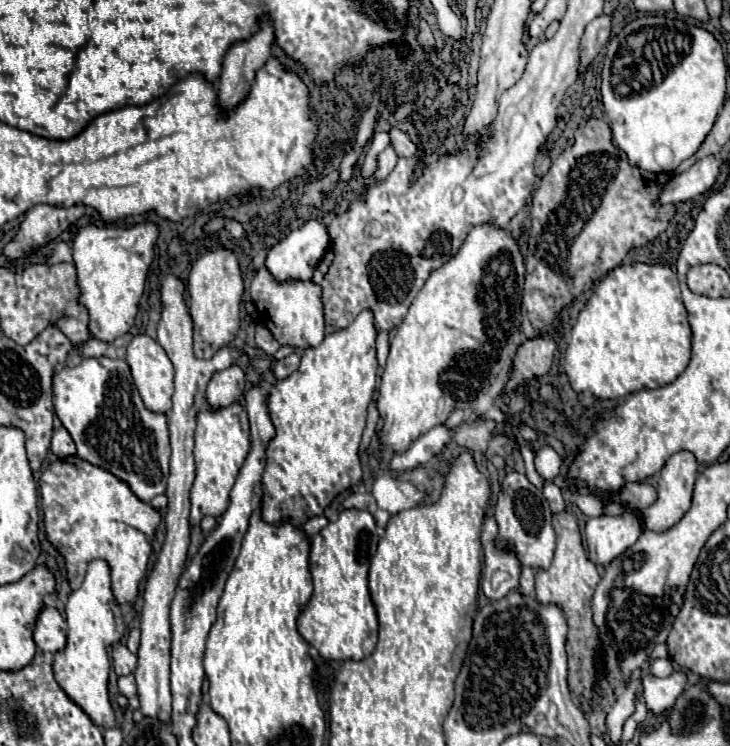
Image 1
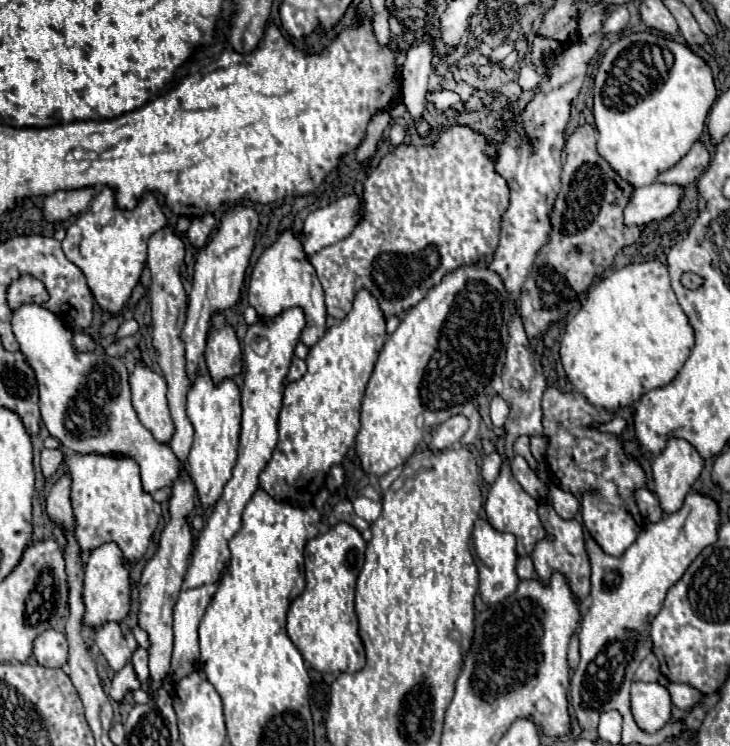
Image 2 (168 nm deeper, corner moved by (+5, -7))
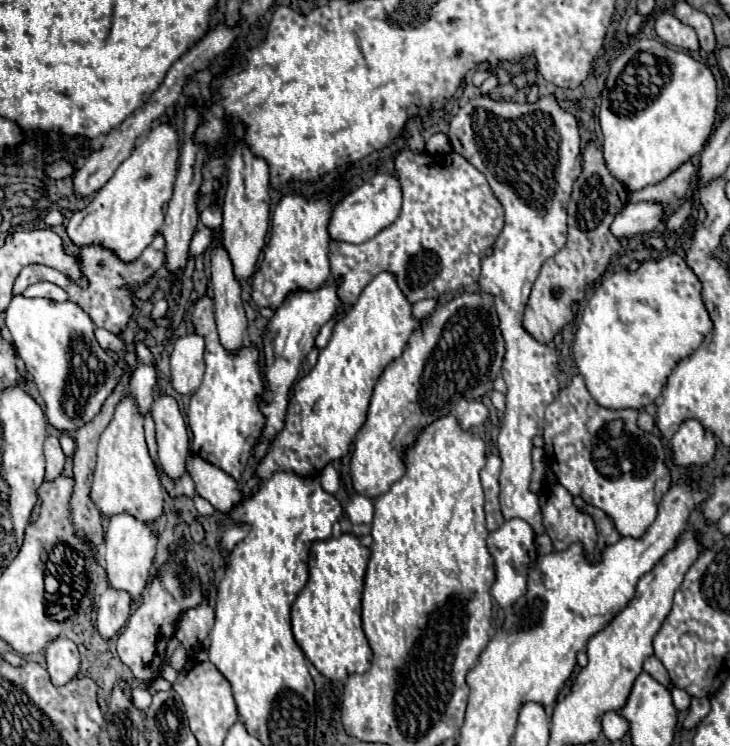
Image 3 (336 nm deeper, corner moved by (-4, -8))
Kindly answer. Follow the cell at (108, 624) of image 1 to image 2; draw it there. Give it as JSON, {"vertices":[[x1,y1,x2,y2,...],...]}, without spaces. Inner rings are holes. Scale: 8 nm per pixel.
{"vertices":[[105,543,97,547,85,565,83,581,83,625,87,629,97,629,103,623,121,623,129,613,129,569,123,565,121,549,115,543]]}

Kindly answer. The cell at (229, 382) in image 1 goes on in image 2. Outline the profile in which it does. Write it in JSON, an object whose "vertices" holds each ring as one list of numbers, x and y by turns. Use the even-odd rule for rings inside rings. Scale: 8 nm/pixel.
{"vertices":[[215,315,213,319,213,329,209,333,205,349,205,361,207,371,215,385,219,385,223,379,233,379,235,375,241,373,243,361,239,341,231,325,221,315]]}

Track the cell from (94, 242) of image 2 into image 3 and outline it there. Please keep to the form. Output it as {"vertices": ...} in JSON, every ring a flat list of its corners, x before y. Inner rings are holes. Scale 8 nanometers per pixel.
{"vertices":[[160,122,160,124,152,126,148,136,118,166,114,176,96,192,94,200,84,210,78,210,72,214,72,218,68,220,68,226,66,226,70,240,76,246,102,244,102,246,110,248,112,252,116,252,116,256,120,256,124,262,136,260,144,252,144,248,152,242,154,234,160,230,160,226,164,222,166,208,168,208,168,202,170,202,172,190,174,190,174,180,176,180,178,148,180,148,180,136,172,122]]}

